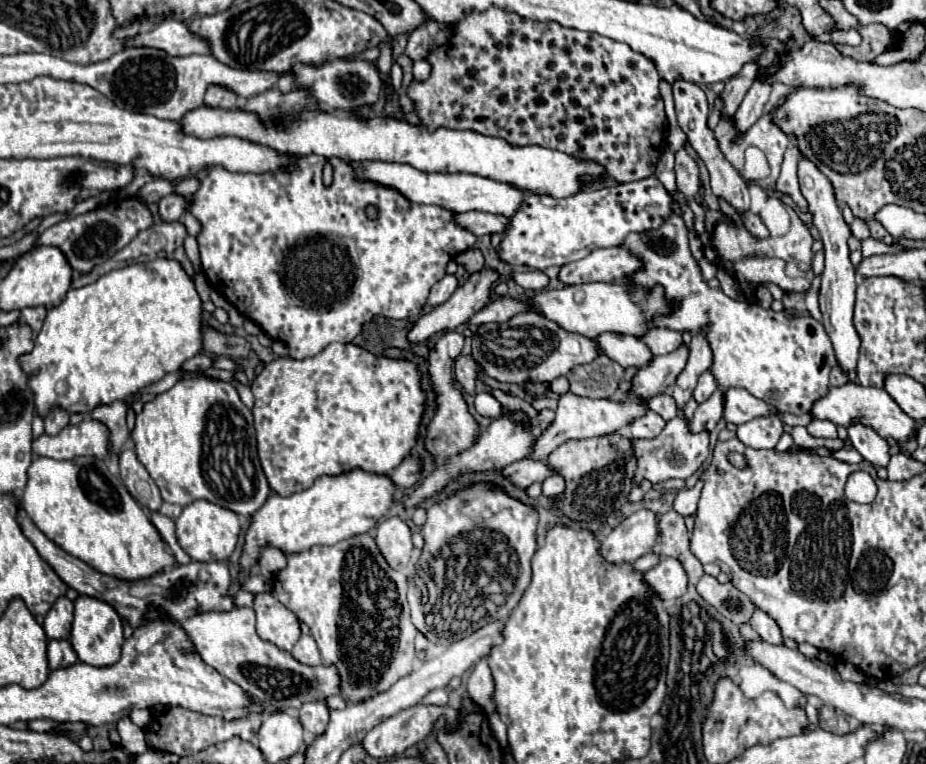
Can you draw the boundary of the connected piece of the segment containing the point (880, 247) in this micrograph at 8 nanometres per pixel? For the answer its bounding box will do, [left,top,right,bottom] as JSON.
[861,237,903,258]

